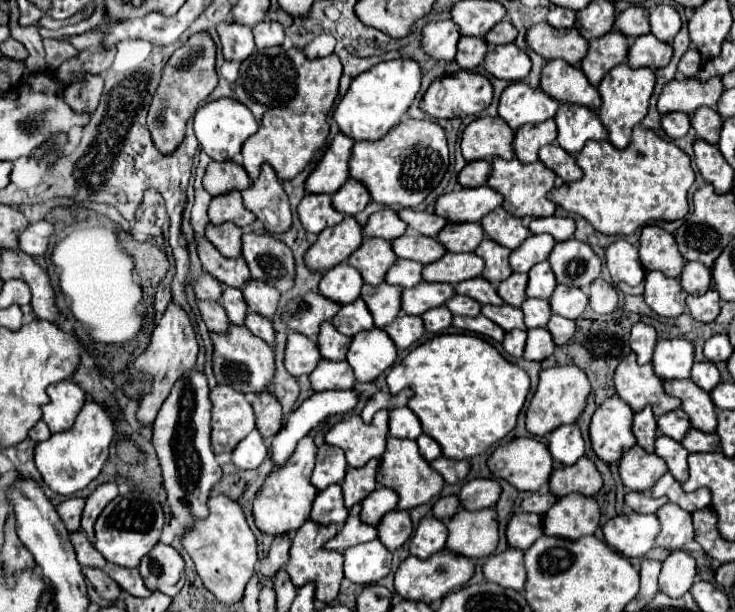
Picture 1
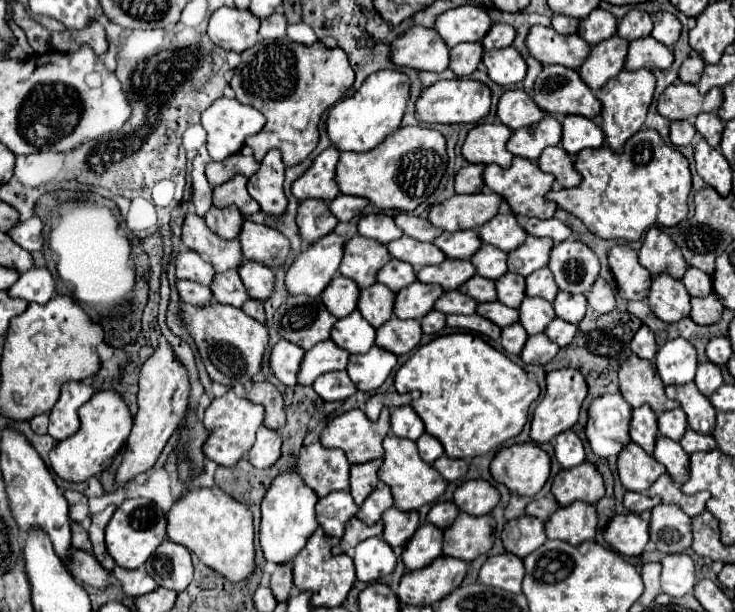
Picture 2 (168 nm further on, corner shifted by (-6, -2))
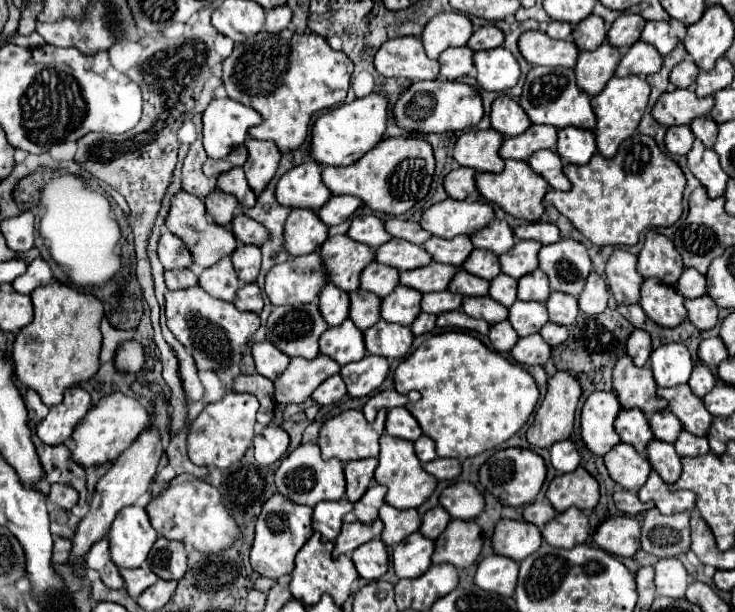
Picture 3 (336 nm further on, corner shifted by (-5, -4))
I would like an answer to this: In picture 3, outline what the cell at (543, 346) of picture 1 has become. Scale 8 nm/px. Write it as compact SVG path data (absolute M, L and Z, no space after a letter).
M534 333L518 339L512 347L512 357L522 365L544 365L550 357L550 345L542 339L542 335Z

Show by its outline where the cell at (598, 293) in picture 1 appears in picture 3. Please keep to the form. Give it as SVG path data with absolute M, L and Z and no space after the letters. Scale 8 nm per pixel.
M590 273L586 287L578 297L578 305L584 313L602 313L608 307L608 287L598 273Z

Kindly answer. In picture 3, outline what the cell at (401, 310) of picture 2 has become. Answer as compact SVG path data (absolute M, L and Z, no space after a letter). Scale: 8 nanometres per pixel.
M398 285L386 299L382 299L380 315L384 321L410 327L420 313L420 301L422 301L420 291Z

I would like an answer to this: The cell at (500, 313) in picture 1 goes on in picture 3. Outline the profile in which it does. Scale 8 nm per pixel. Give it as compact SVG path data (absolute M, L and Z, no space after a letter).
M466 297L462 311L470 317L478 317L478 319L486 319L490 325L506 321L508 309L502 307L498 301L486 297Z

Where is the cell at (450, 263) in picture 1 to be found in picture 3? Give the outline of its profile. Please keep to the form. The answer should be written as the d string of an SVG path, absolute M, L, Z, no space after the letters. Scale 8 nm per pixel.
M432 261L426 267L420 269L412 269L412 271L402 271L400 273L400 283L406 287L414 287L420 293L430 293L430 291L442 291L448 289L450 279L462 271L462 267L454 267L454 265L442 265Z

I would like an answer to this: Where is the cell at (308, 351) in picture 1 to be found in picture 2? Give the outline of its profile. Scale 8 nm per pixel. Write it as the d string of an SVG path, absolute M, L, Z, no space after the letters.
M279 341L273 345L269 355L269 365L273 375L287 387L295 387L295 373L299 369L299 361L303 359L303 349L299 345L289 345L287 341Z

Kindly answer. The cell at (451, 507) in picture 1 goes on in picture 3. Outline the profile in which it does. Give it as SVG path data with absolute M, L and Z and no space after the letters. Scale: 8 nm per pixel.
M438 505L438 507L430 509L430 511L422 517L420 533L426 535L426 537L430 537L430 539L436 539L436 537L448 527L448 523L450 523L448 511L446 511L442 505Z

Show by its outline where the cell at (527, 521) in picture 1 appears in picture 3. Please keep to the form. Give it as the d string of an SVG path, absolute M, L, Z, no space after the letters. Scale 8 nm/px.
M500 519L492 537L492 547L498 555L510 557L514 561L526 559L542 543L542 535L536 525L528 521Z

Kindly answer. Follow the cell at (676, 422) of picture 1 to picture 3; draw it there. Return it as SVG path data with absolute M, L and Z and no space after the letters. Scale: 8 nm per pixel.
M670 409L654 413L650 417L650 427L654 431L654 437L660 441L666 441L666 443L674 443L682 431L680 419Z

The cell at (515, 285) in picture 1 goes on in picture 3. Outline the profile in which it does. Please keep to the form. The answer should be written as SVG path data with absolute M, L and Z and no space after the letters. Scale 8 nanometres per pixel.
M500 273L498 277L494 277L494 281L490 283L490 297L498 303L502 303L504 307L512 307L512 303L516 301L516 289L518 281L506 273Z

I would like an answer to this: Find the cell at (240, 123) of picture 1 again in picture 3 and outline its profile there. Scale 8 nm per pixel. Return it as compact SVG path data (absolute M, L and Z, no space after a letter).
M214 99L204 111L204 149L210 159L224 159L234 147L240 147L248 129L262 123L258 111L234 101Z

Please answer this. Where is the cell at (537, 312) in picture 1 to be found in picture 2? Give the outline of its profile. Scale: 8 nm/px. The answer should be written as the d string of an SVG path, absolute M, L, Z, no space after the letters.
M525 297L519 307L519 323L525 327L529 335L541 333L547 323L555 319L553 305L541 297Z

